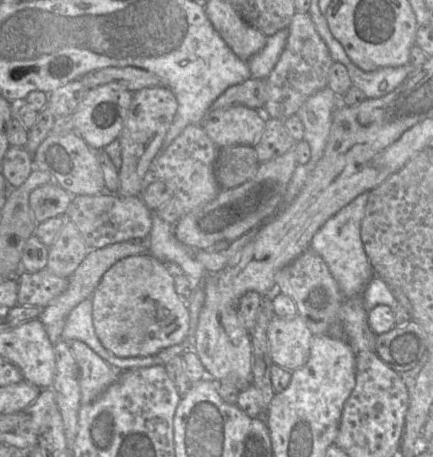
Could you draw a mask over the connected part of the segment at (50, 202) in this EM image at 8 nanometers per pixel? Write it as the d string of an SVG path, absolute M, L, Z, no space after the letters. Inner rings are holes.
M55 182L35 188L29 196L29 203L37 223L66 214L73 195Z

